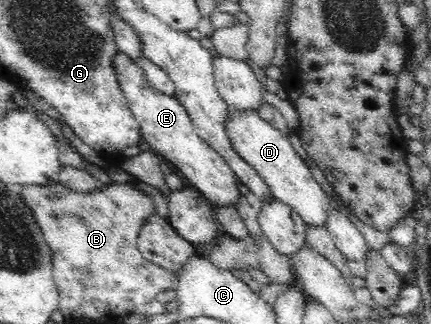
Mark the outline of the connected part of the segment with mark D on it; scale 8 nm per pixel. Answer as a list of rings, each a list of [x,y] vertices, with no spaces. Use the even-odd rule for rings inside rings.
[[[234,113],[230,121],[230,137],[234,148],[242,159],[246,160],[270,187],[275,199],[290,206],[310,229],[326,229],[329,215],[333,213],[330,197],[316,182],[310,167],[292,148],[290,141],[280,131],[262,120],[257,113],[239,115]]]

